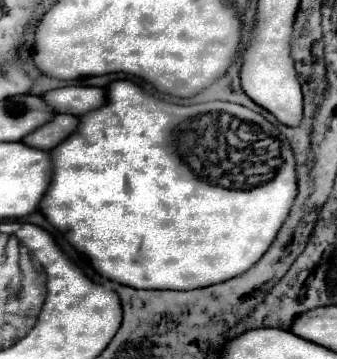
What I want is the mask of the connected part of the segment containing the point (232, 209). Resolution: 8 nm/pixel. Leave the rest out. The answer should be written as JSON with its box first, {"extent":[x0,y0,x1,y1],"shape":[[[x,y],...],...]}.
{"extent":[39,80,297,290],"shape":[[[133,80],[111,82],[107,86],[107,98],[109,98],[107,106],[79,116],[77,132],[73,132],[73,136],[69,136],[63,144],[59,144],[59,148],[51,150],[51,156],[55,160],[55,176],[51,178],[51,188],[47,190],[47,196],[43,196],[43,204],[39,210],[49,218],[49,222],[59,232],[63,232],[63,236],[71,246],[75,246],[79,252],[85,252],[85,256],[91,260],[93,268],[101,276],[131,288],[193,290],[193,288],[205,288],[219,282],[227,282],[247,272],[277,238],[277,232],[285,224],[291,212],[293,200],[297,196],[295,156],[285,136],[261,114],[247,110],[245,106],[231,104],[231,102],[179,106],[179,104],[171,104],[155,98]]]}

